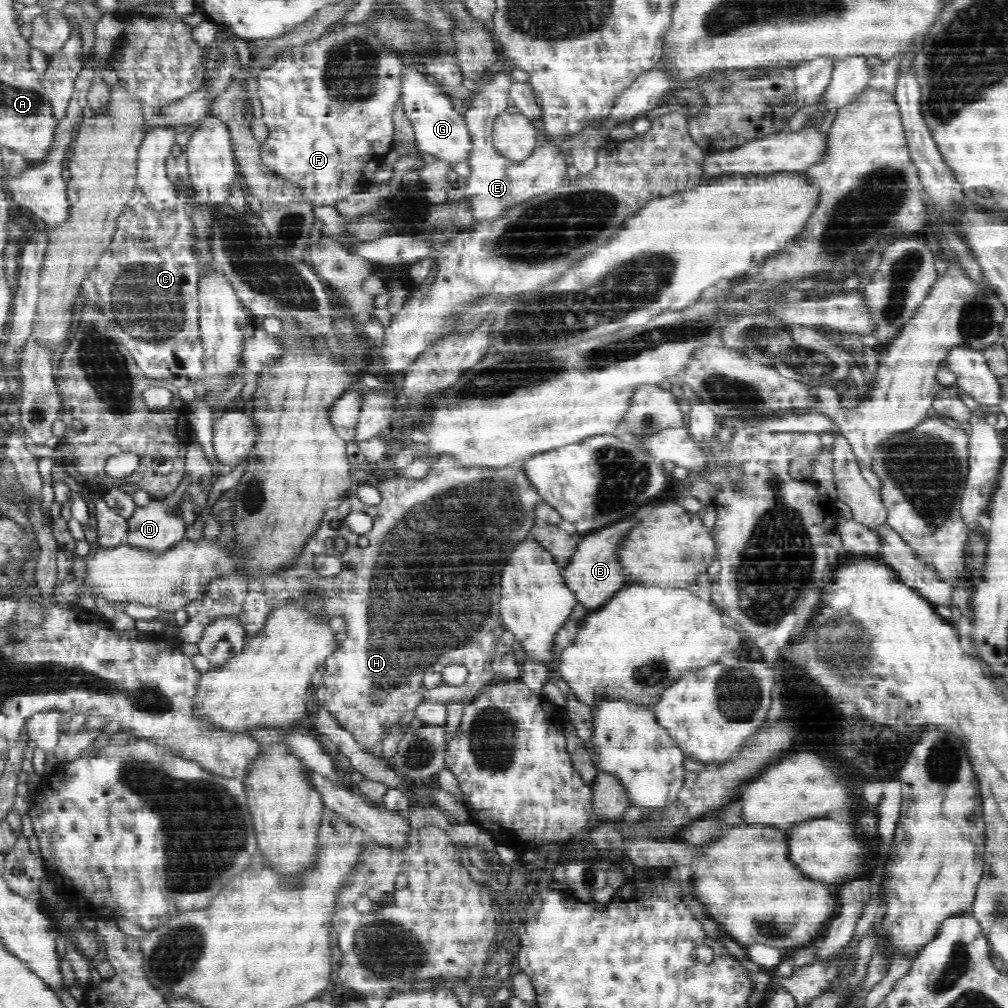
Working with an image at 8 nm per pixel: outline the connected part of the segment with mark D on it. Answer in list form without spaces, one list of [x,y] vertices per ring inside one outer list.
[[[160,500],[137,507],[128,519],[128,535],[123,545],[158,558],[185,540],[187,529],[180,517],[168,513],[169,507]]]

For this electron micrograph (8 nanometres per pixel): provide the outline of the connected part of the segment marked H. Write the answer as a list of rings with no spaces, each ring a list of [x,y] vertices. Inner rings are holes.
[[[442,452],[423,478],[396,477],[389,473],[374,482],[381,496],[379,504],[368,505],[357,495],[348,495],[331,505],[322,528],[309,542],[305,558],[285,576],[260,578],[252,582],[229,572],[214,578],[207,584],[205,600],[190,601],[184,606],[189,619],[177,632],[177,638],[196,643],[210,623],[222,617],[236,619],[247,636],[254,637],[264,630],[269,616],[277,608],[294,607],[322,624],[328,623],[333,616],[342,617],[346,622],[346,639],[342,643],[337,642],[333,654],[326,658],[326,670],[318,688],[315,688],[316,696],[319,704],[353,734],[358,748],[366,751],[384,740],[384,732],[402,720],[406,710],[417,709],[422,700],[469,702],[482,686],[498,679],[491,668],[492,660],[514,653],[515,637],[508,634],[500,620],[501,576],[512,552],[517,550],[516,546],[524,542],[538,524],[537,506],[546,504],[545,498],[526,474],[526,465],[528,458],[518,458],[506,466],[488,466],[465,462],[457,455]],[[351,510],[364,511],[372,517],[374,526],[370,532],[358,535],[350,530],[345,518]],[[336,535],[346,537],[350,543],[344,554],[335,552],[331,546]],[[323,553],[335,555],[342,562],[342,570],[336,576],[323,577],[314,572],[314,558]],[[450,664],[466,666],[466,680],[460,686],[442,681],[434,688],[426,688],[423,682],[425,672],[430,668],[440,672]]]

